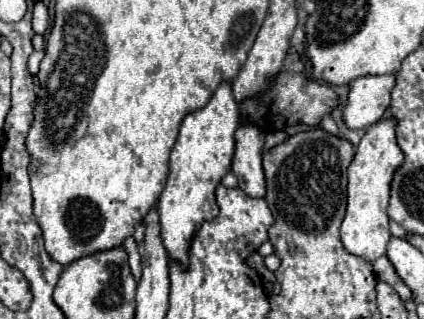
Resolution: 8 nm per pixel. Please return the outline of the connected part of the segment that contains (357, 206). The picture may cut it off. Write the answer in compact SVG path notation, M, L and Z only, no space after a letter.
M382 119L368 127L366 135L360 139L356 147L352 163L348 165L348 209L340 227L340 239L348 253L372 263L386 253L386 245L390 241L386 215L390 181L396 167L400 167L404 161L404 153L400 151L394 137L394 127L394 119Z

